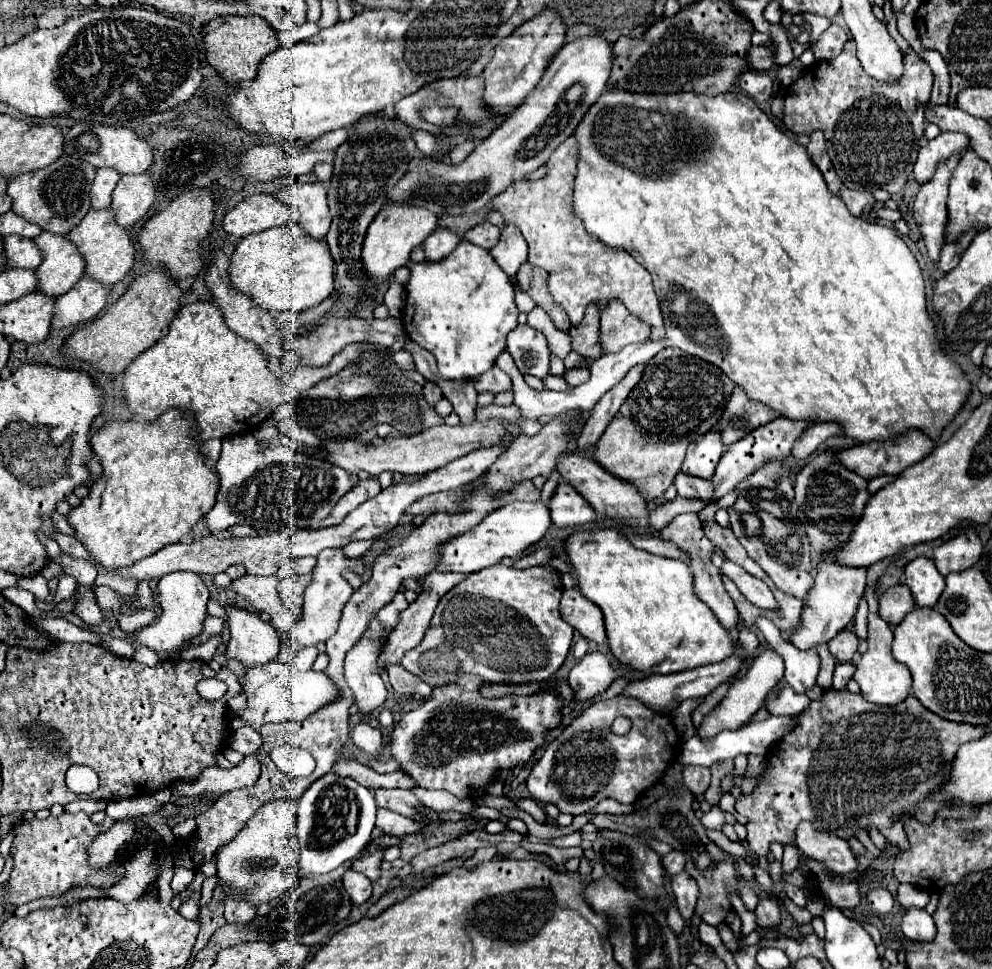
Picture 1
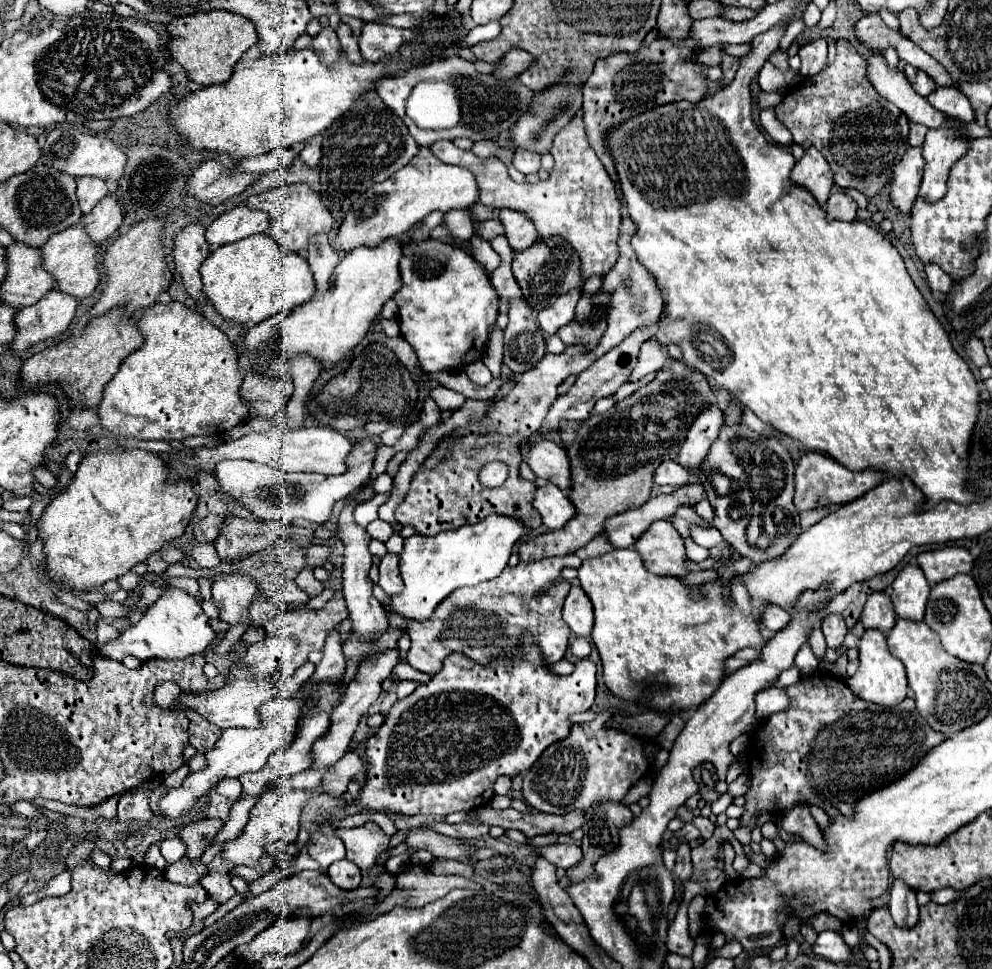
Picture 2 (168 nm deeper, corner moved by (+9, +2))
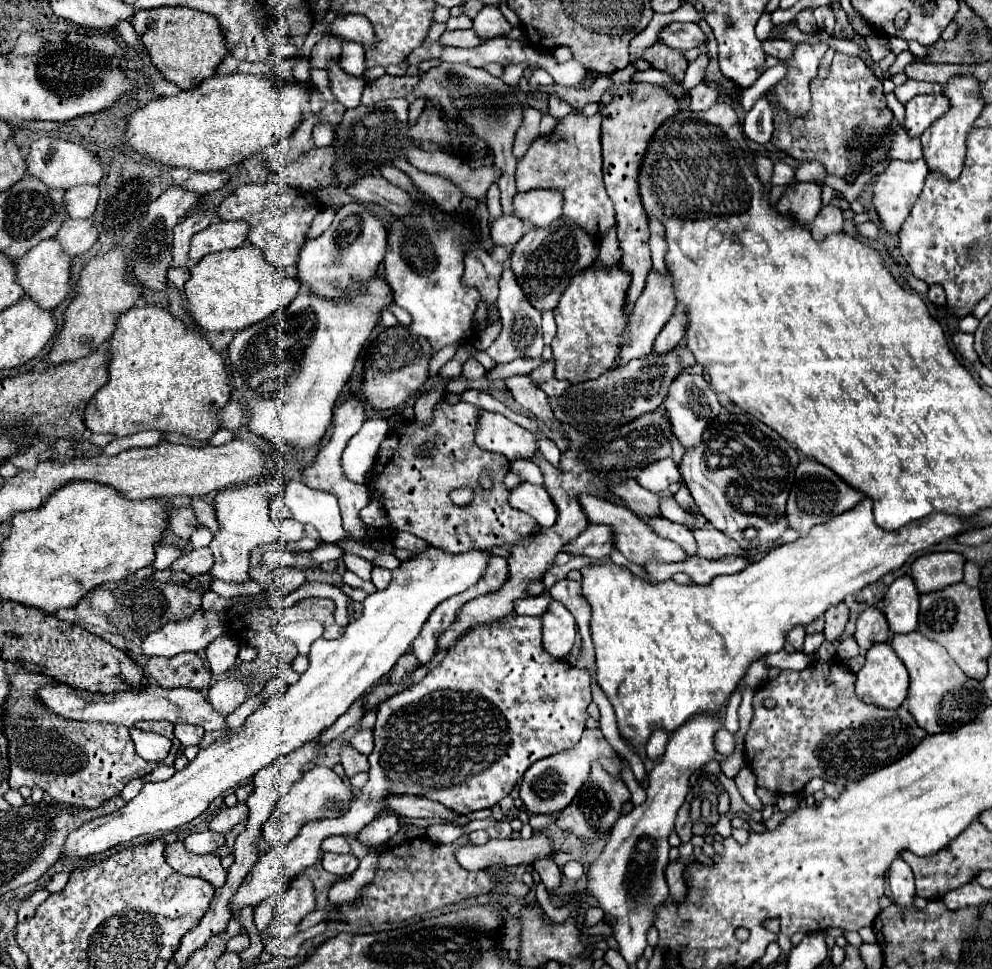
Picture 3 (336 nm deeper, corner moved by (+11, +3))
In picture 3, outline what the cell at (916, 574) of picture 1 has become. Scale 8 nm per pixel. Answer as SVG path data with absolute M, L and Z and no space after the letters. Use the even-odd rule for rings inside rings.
M910 575L898 577L886 591L884 615L892 633L910 633L918 625L920 593Z

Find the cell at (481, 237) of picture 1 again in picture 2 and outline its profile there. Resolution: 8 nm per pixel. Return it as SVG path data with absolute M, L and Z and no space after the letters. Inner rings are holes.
M486 220L486 222L480 222L478 234L480 234L484 240L492 240L492 238L504 234L504 226L502 226L500 220Z

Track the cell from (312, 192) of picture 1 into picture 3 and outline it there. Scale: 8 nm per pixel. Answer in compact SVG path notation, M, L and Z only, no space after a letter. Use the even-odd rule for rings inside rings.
M276 183L242 185L230 197L226 197L218 207L220 219L224 221L244 219L250 223L248 241L260 247L264 251L266 261L278 267L278 271L282 271L284 275L287 274L288 267L292 267L298 261L300 249L304 245L304 235L318 213L320 213L320 203L314 195Z

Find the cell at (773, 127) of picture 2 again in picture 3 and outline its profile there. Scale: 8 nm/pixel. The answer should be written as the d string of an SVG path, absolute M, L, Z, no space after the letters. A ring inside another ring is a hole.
M802 161L802 165L798 165L796 169L796 181L824 181L826 177L828 173L818 161L812 161L812 163Z

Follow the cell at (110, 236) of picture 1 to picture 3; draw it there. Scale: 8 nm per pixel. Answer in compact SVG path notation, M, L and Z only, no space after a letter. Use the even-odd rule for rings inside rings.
M46 239L40 241L36 247L32 247L24 257L16 261L18 269L18 281L24 287L26 295L34 299L42 309L54 309L62 301L72 297L72 285L70 285L70 269L72 269L72 257L66 255L58 239Z

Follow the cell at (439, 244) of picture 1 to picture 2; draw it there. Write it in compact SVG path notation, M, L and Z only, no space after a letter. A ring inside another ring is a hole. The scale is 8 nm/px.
M450 210L444 214L444 220L446 220L446 226L448 230L460 238L460 240L470 240L472 234L474 234L474 228L472 228L472 220L470 220L470 212L468 210Z

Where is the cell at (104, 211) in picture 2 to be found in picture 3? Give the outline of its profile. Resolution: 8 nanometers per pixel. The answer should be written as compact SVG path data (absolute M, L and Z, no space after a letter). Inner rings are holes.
M66 219L56 239L68 255L82 255L96 243L98 229L92 219Z

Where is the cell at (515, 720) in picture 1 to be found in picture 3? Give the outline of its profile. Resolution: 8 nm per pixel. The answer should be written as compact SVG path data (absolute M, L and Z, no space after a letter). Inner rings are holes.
M512 613L512 615L508 615L508 617L504 619L504 625L482 625L482 627L474 627L464 639L460 639L460 641L448 651L448 655L444 657L444 661L442 661L440 665L436 665L436 667L432 667L432 669L428 671L428 675L426 675L418 685L414 685L412 689L406 689L406 691L402 691L402 693L396 693L396 695L388 697L386 701L382 701L382 703L378 705L378 711L376 711L378 719L376 719L376 725L374 725L374 751L368 755L368 761L370 761L370 771L368 771L368 773L370 773L370 779L368 779L368 783L360 789L360 793L354 795L354 799L350 801L348 811L342 813L340 817L334 817L334 819L316 819L316 821L310 821L310 823L306 823L306 825L300 829L300 833L298 833L290 843L286 843L286 845L282 845L282 847L280 847L280 845L278 845L278 847L270 847L266 853L260 853L256 865L250 869L250 873L248 873L246 879L244 879L244 883L240 885L240 889L236 891L236 895L232 897L230 909L236 911L236 909L240 909L240 907L244 907L244 905L256 907L260 901L268 899L270 895L274 895L274 897L282 895L282 893L288 889L288 885L290 885L298 875L304 873L304 869L308 869L308 867L312 867L312 865L316 863L316 859L318 859L318 855L320 855L320 845L322 845L322 841L324 841L326 837L330 837L330 835L344 835L344 837L356 835L364 825L372 823L372 821L378 819L384 811L388 811L386 799L388 799L390 795L416 795L416 797L432 799L432 801L438 801L438 803L446 805L448 809L452 809L452 811L456 811L456 813L460 813L460 815L468 815L468 813L472 813L472 811L492 807L494 803L498 803L500 799L504 799L506 795L510 795L512 787L514 787L516 783L522 781L524 771L526 771L532 763L536 763L538 759L544 759L544 757L548 757L548 755L554 755L556 751L570 749L572 745L578 743L578 739L580 739L580 735L582 735L582 731L584 731L584 723L586 723L586 719L588 719L586 707L588 707L590 703L592 703L592 693L590 693L590 671L588 671L588 669L572 667L572 665L568 665L566 661L556 659L556 657L552 657L550 653L546 653L546 649L544 649L544 645L542 645L542 633L540 633L540 619L538 619L538 617L516 617L516 615Z

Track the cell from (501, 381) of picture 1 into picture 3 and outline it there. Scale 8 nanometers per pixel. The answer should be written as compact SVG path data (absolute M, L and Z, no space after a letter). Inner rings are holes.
M470 357L470 359L464 363L464 371L462 371L462 375L464 375L466 379L476 381L476 379L482 379L484 373L486 373L486 369L484 369L474 357Z

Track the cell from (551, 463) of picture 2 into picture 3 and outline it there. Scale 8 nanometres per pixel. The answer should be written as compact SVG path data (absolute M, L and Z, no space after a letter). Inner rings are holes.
M484 411L476 431L476 445L484 451L496 451L510 461L532 461L538 453L538 439L524 427L506 419L500 413Z

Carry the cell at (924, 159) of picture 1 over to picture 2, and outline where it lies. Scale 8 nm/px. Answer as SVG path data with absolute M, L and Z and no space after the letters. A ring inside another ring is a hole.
M908 148L902 162L894 166L894 178L890 182L890 200L902 212L908 214L922 182L922 150Z

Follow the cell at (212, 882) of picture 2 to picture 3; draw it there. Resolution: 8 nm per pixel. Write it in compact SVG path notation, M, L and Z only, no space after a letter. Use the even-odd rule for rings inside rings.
M182 841L168 843L164 849L166 863L176 869L182 875L194 875L204 881L208 881L214 889L220 889L226 883L226 871L220 865L220 859L216 855L194 855L188 853L182 845Z

